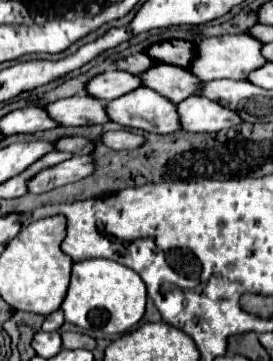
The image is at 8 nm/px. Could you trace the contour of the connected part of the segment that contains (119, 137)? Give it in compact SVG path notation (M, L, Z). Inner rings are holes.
M119 130L119 132L105 132L103 134L103 144L107 144L113 150L135 150L141 148L147 140L141 134L129 132L129 130Z

